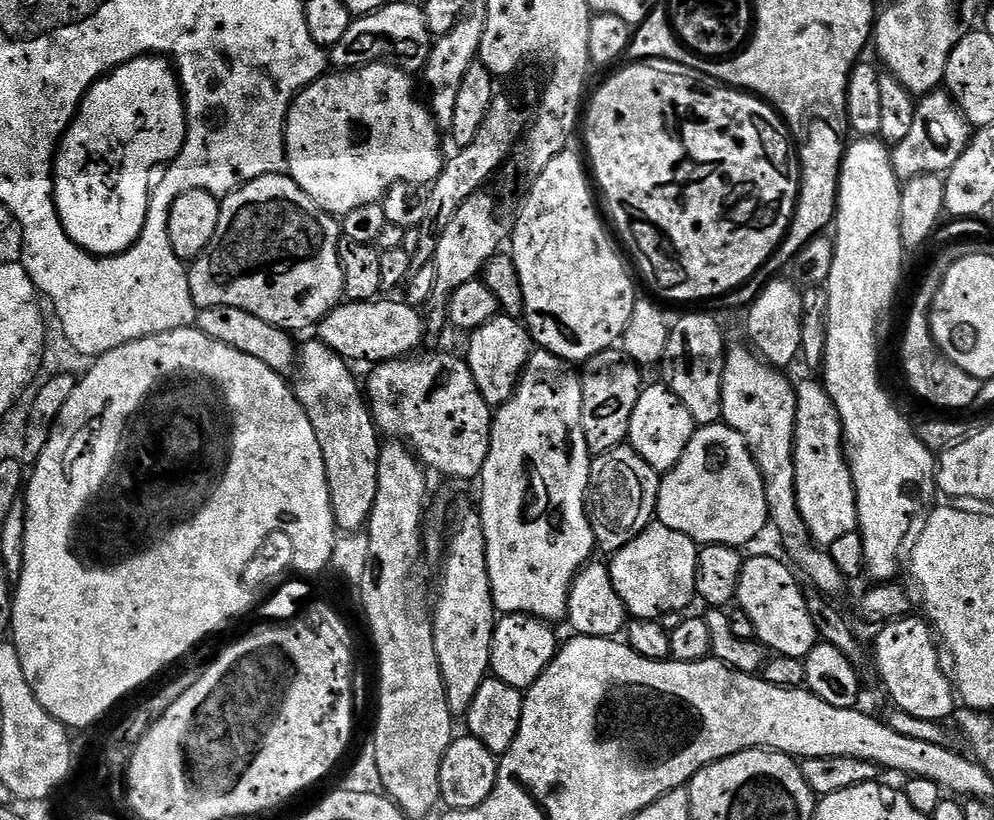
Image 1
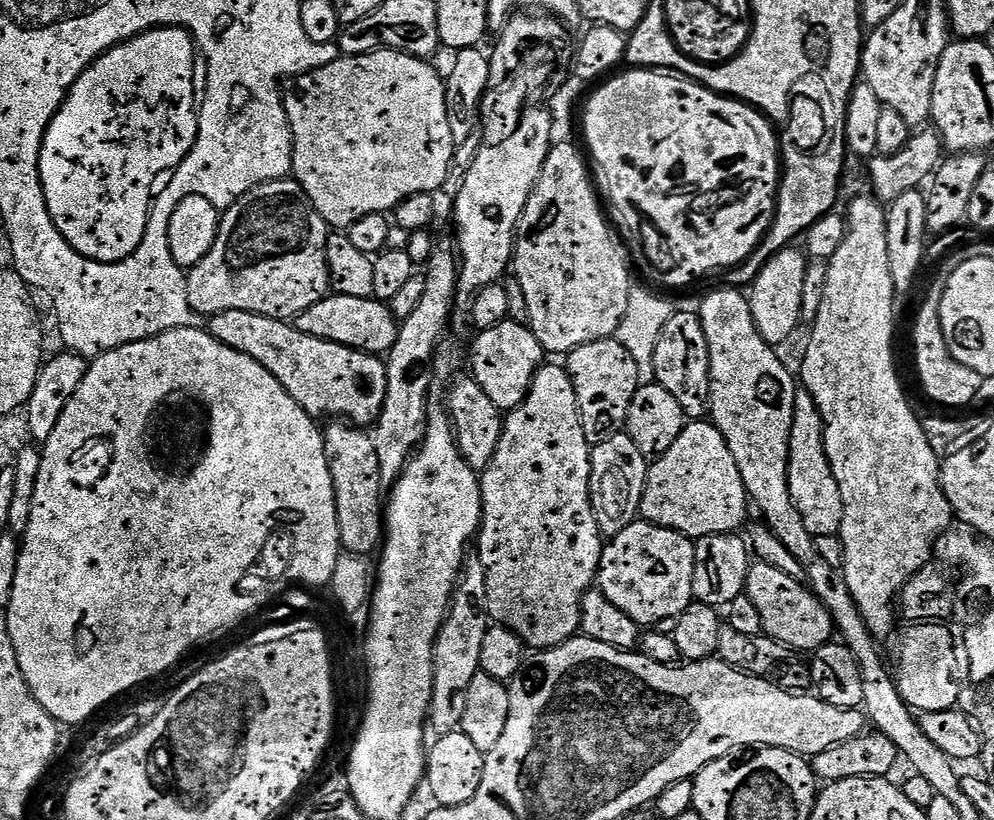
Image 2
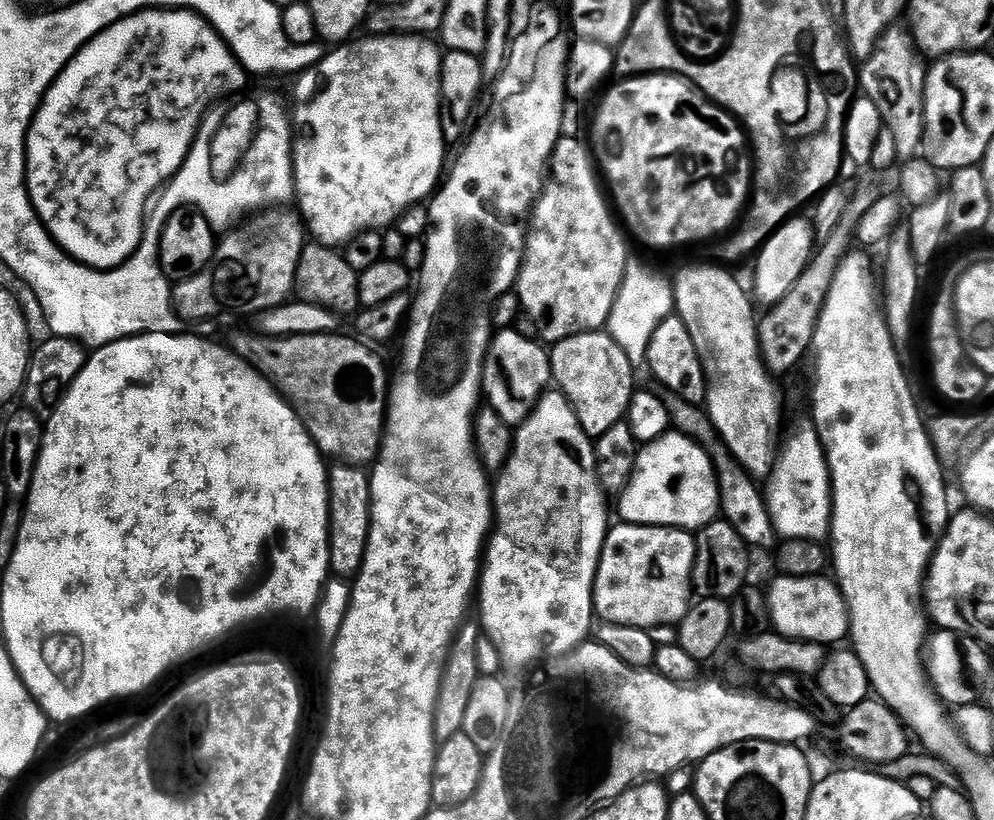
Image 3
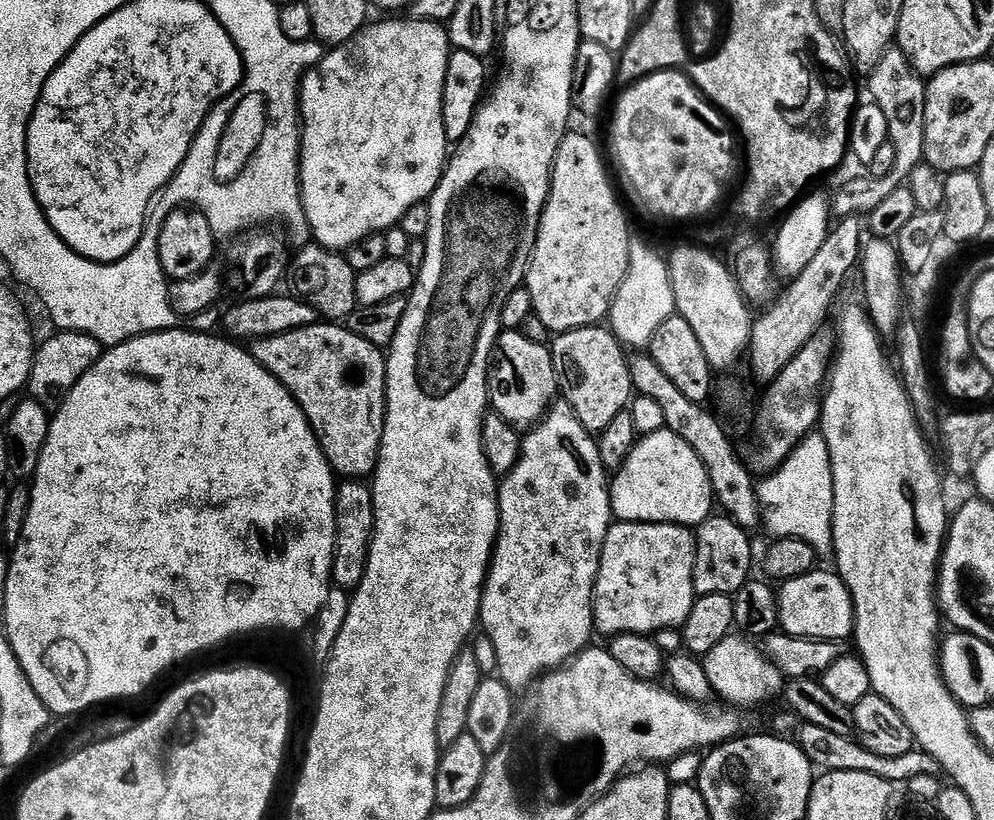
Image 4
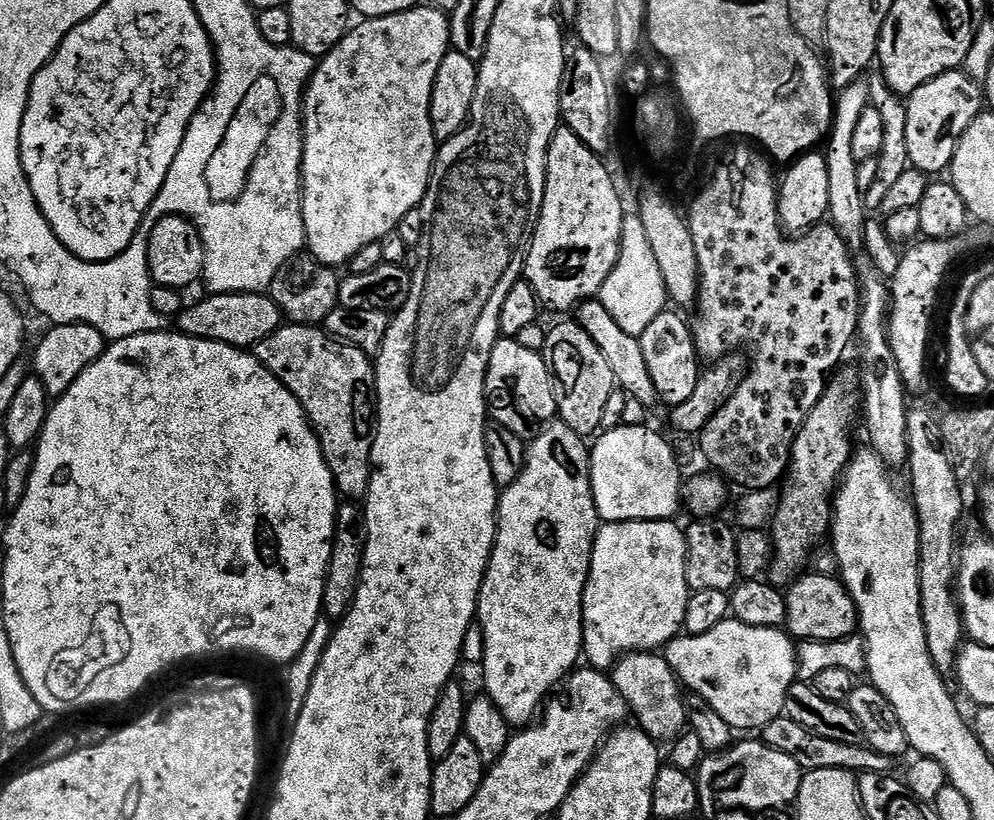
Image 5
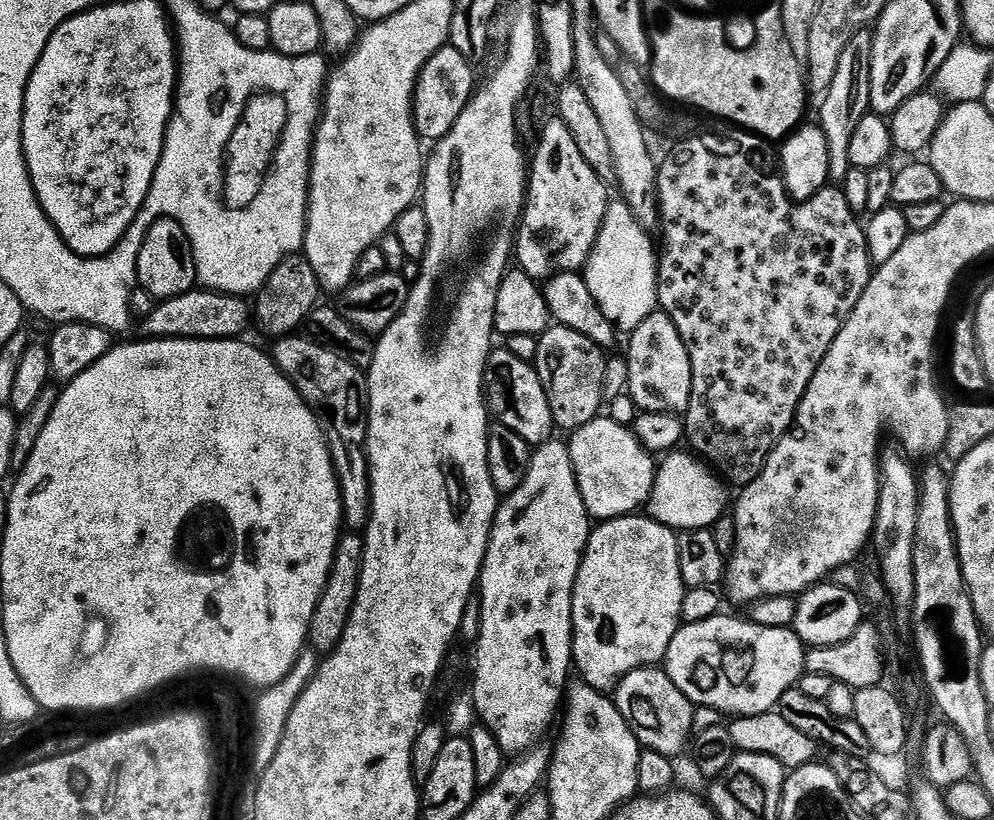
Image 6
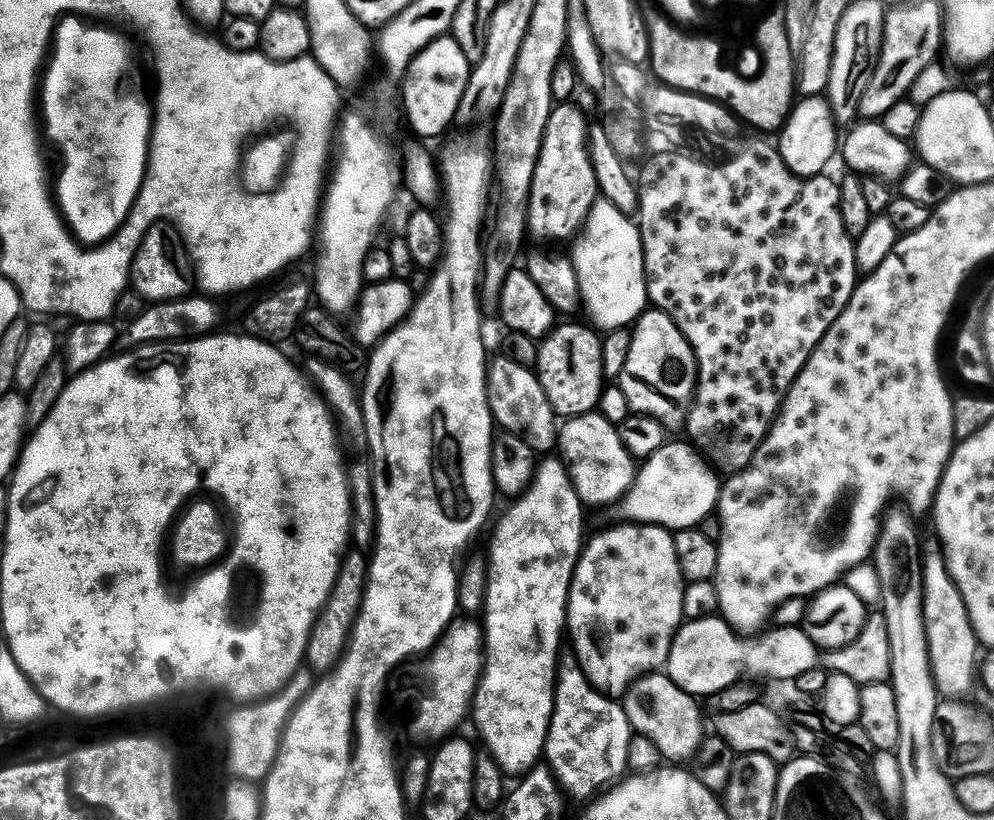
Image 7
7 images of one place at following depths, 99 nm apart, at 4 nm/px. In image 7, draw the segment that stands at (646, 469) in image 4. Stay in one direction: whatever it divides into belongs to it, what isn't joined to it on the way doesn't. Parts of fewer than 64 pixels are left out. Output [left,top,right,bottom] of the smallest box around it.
[559,411,638,506]

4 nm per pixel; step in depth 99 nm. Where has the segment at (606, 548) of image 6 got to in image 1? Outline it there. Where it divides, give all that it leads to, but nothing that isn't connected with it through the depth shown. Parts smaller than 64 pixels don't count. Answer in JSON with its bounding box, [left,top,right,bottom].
[608,522,697,620]

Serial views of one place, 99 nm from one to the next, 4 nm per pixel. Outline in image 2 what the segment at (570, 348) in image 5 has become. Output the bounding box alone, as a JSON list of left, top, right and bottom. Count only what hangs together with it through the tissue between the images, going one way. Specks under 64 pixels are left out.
[566,338,640,445]

